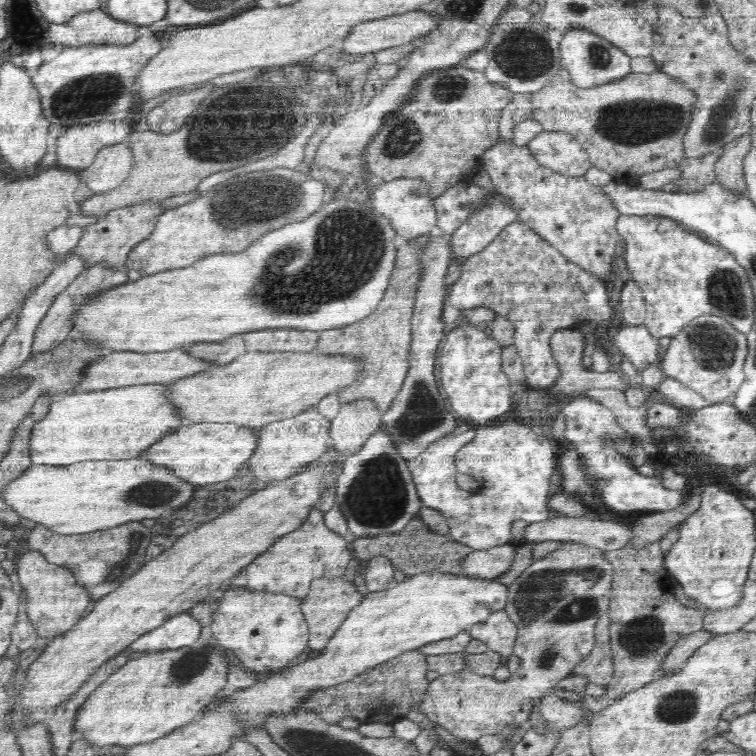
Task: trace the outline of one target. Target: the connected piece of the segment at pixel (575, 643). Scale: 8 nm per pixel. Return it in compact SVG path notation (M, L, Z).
M576 542L562 543L559 549L533 560L516 581L507 586L509 592L504 610L517 629L513 647L513 653L521 662L517 673L505 681L496 680L493 676L480 676L466 669L439 675L429 682L419 706L420 713L426 715L434 725L440 725L458 739L469 742L476 742L487 734L511 736L512 731L528 725L534 704L551 693L562 678L570 676L572 669L592 652L596 646L596 624L609 613L615 572L599 548Z

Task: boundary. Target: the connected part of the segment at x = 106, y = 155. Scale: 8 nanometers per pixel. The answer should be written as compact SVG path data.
M118 143L102 148L93 164L86 168L86 186L95 194L120 186L130 175L133 154L129 143Z

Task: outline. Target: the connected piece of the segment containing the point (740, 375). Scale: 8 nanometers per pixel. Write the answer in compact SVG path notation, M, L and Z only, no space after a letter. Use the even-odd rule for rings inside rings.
M702 314L702 316L691 320L675 337L671 338L670 344L658 363L666 377L678 380L684 386L703 396L708 404L712 405L731 400L739 391L745 380L743 368L748 351L747 338L744 333L736 330L727 320L712 314Z

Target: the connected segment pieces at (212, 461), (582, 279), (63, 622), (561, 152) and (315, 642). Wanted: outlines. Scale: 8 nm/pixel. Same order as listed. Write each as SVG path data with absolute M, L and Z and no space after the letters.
M183 423L172 431L172 434L151 444L142 454L143 459L152 464L167 466L174 476L190 484L204 486L238 476L238 469L245 466L255 452L258 439L258 432L247 426L228 423Z
M516 221L505 226L500 235L461 266L460 277L446 290L442 320L460 323L462 311L483 306L514 325L514 346L522 359L528 385L548 388L559 382L560 369L549 342L560 329L580 328L586 320L600 323L611 319L614 310L608 299L604 279L570 262L526 223Z
M30 550L21 557L17 557L14 563L16 566L16 574L19 577L19 583L22 585L23 598L26 601L26 613L28 614L28 619L37 630L38 637L48 639L52 642L55 636L59 636L76 626L83 616L88 613L91 604L90 594L84 590L84 586L78 584L75 574L71 569L50 564L44 558L44 555L37 550Z
M540 132L527 146L538 165L562 175L585 177L592 167L583 145L566 132Z
M350 575L338 579L314 579L311 581L309 594L303 599L301 612L305 617L309 630L308 647L316 652L328 647L328 642L336 634L336 630L343 626L348 614L359 606L365 596L358 593Z

